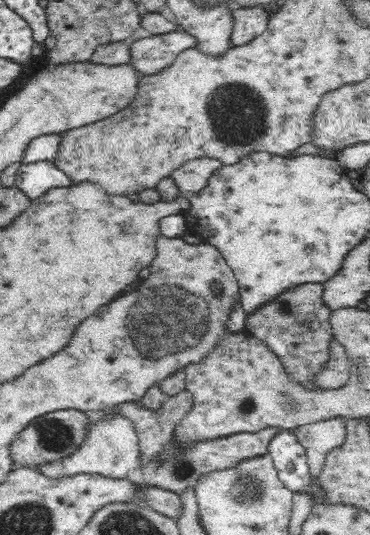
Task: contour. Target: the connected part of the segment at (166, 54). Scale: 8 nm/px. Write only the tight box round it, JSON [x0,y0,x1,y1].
[128,30,195,76]

